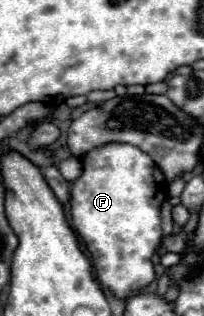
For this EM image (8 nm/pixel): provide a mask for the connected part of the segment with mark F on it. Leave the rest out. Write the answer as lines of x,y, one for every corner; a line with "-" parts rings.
105,144
81,162
83,174
71,186
71,222
93,258
101,286
125,300
155,280
151,256
163,236
159,208
167,200
165,178
153,158
131,144

